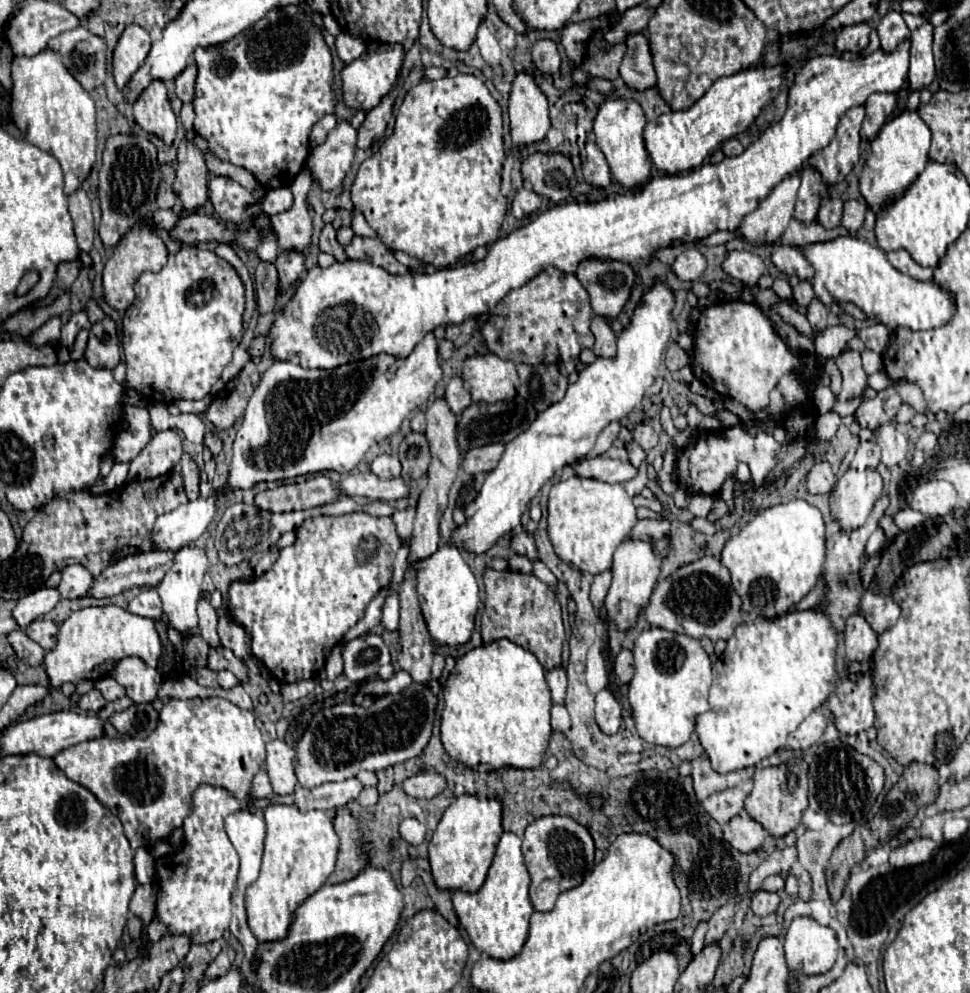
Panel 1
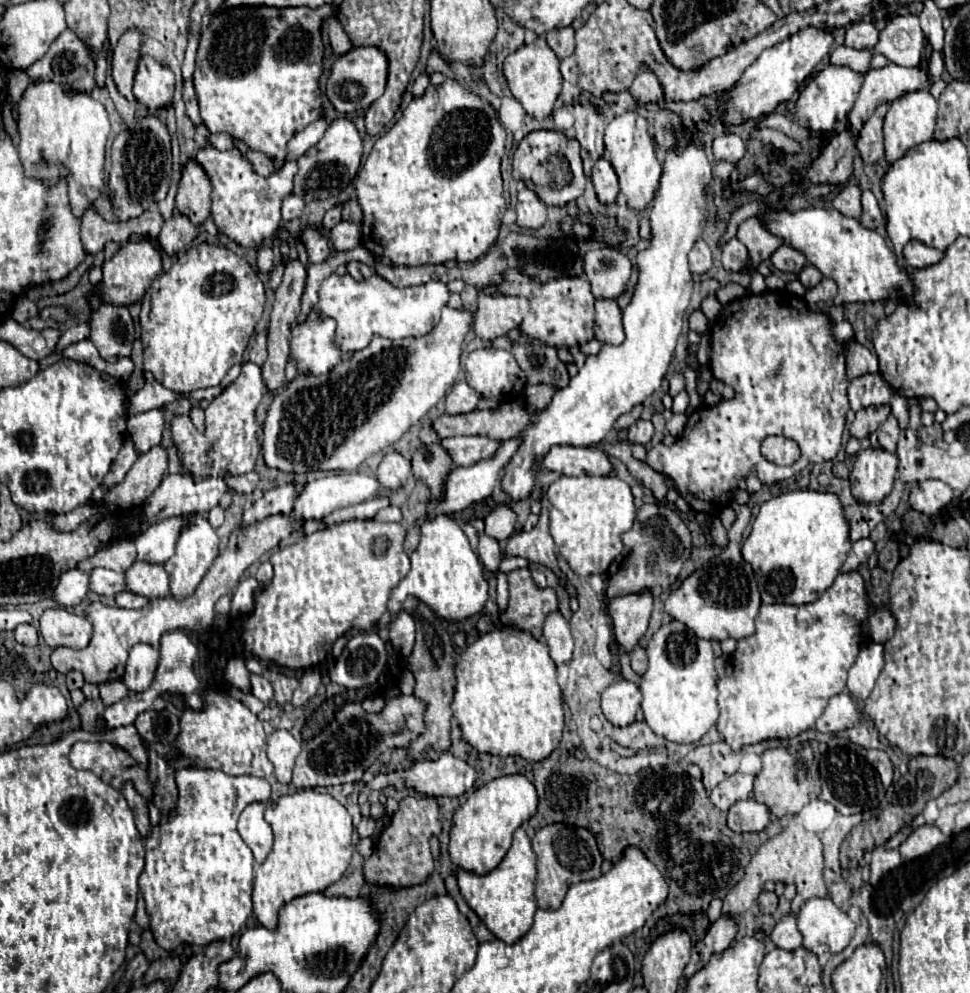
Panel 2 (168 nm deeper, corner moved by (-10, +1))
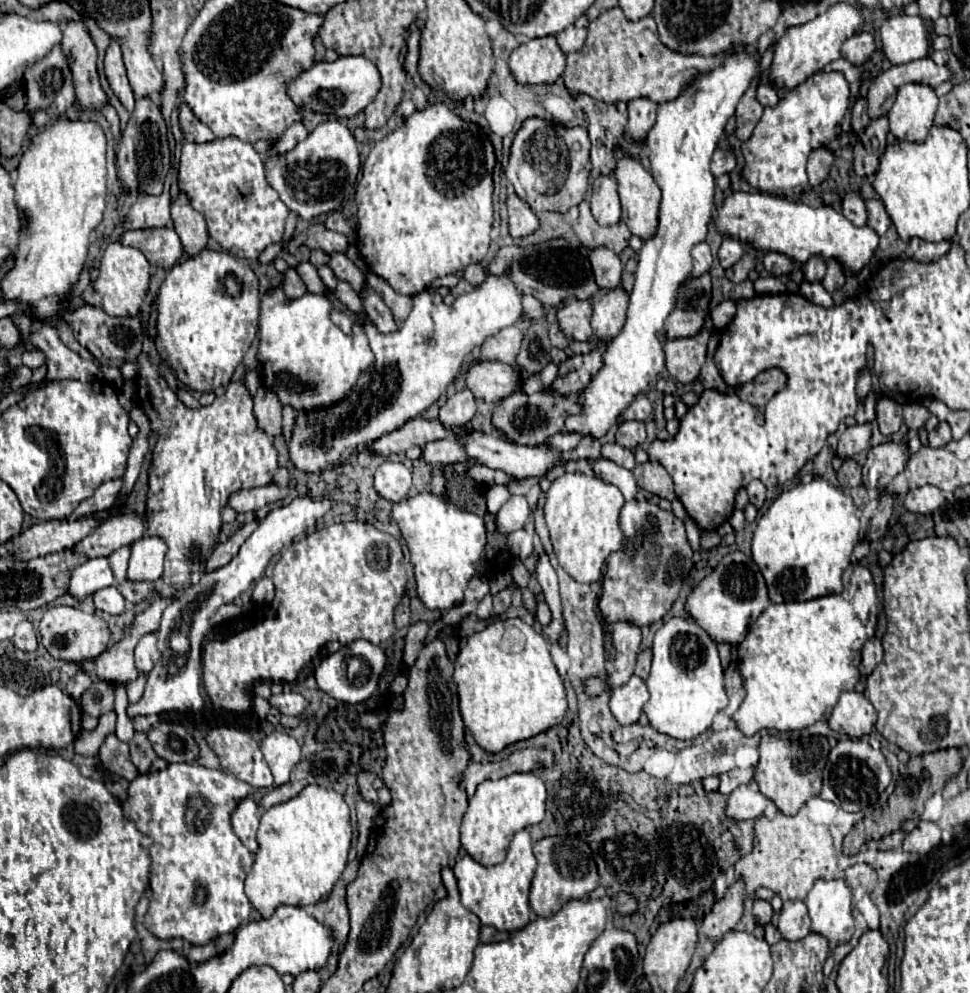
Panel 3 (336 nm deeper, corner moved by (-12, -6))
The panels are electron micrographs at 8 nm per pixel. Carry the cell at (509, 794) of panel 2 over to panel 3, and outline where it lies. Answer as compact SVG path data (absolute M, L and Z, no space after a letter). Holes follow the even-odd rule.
M512 773L498 781L484 781L478 785L474 797L470 799L468 811L464 815L460 837L462 847L468 855L472 855L478 863L496 865L506 859L508 843L512 841L514 833L540 823L546 811L546 787L544 781L534 773Z

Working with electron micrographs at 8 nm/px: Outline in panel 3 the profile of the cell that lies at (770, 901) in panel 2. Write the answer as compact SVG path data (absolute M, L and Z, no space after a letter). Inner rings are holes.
M754 899L754 907L752 907L752 915L756 919L756 929L754 929L754 935L756 937L762 937L764 935L764 927L770 923L772 919L772 905L768 901L760 901L760 899Z

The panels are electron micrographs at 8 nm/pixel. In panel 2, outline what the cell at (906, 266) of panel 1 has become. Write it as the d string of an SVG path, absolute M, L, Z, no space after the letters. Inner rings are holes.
M912 240L904 246L904 260L908 264L910 270L920 270L920 268L928 268L938 264L944 258L944 252L930 248L918 240Z

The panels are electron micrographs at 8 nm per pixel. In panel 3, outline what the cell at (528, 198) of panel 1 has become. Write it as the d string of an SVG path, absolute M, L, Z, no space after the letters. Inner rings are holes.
M508 193L506 209L508 209L508 229L512 237L526 237L538 229L538 217L516 193Z

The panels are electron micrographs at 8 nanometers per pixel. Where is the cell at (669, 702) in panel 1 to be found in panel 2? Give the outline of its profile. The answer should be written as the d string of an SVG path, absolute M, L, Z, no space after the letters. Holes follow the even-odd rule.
M676 620L654 632L648 648L648 670L640 678L642 710L646 724L662 738L678 744L698 742L718 720L716 702L716 668L714 652L708 640L696 638L684 624Z

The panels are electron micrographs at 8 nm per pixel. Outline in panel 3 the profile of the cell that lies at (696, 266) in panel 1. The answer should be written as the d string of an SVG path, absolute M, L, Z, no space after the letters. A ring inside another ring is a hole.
M696 243L692 247L692 259L694 259L694 267L692 267L692 277L700 277L702 273L706 273L712 265L712 253L708 243Z

